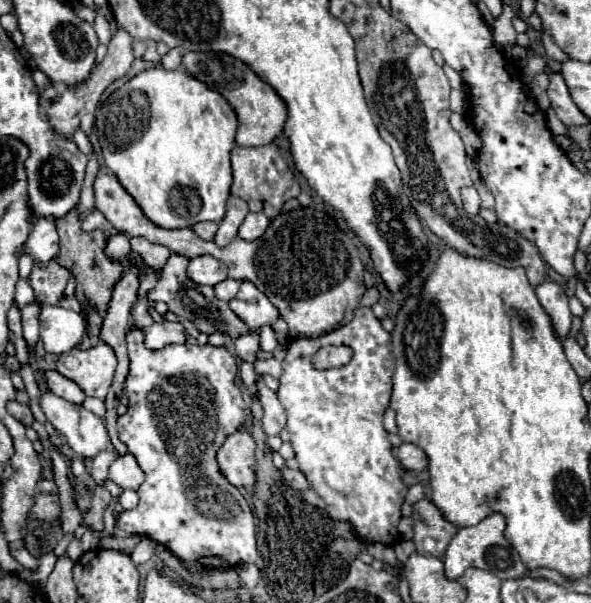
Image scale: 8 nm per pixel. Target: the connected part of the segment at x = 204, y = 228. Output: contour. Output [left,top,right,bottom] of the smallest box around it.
[193,222,219,240]

